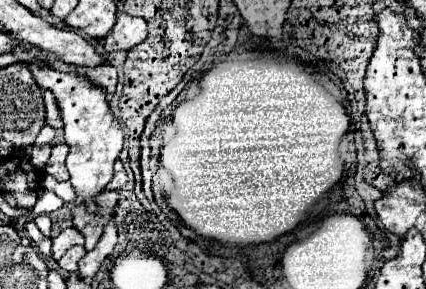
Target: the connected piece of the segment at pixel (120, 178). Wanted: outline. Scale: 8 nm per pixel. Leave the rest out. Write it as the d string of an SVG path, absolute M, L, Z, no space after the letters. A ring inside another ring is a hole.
M116 161L116 177L112 177L112 181L108 183L108 189L122 189L126 183L128 183L128 177L126 177L126 169L122 165L122 161Z

